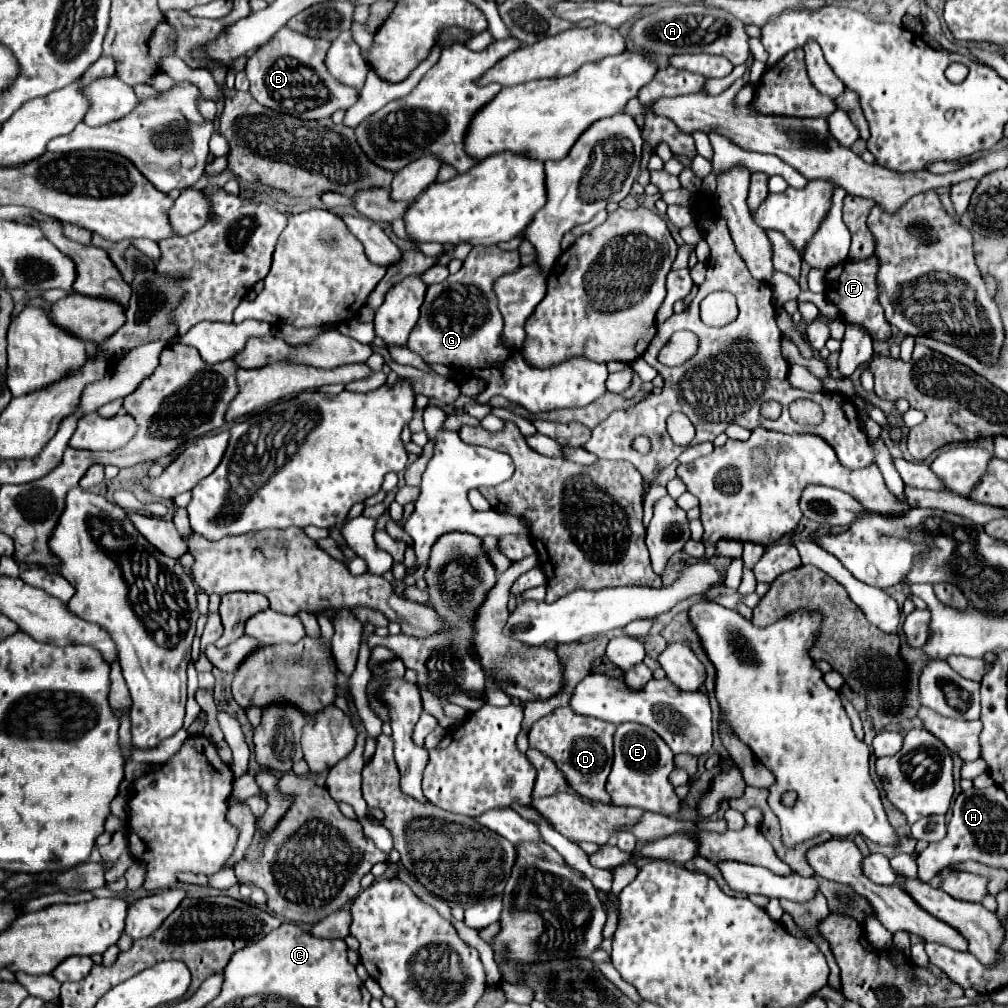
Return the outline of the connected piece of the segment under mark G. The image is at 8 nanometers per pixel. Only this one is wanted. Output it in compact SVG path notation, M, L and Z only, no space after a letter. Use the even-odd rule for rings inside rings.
M472 247L458 273L428 287L420 319L408 337L406 347L418 353L426 363L442 363L454 371L464 371L470 377L486 381L486 389L474 397L476 403L504 397L522 405L530 413L540 413L564 407L584 407L598 399L606 391L606 363L602 365L584 357L572 357L540 371L528 365L518 349L510 349L502 343L504 319L500 317L498 299L492 289L500 275L520 267L520 259L512 251L508 251L506 259L498 259L498 253L498 247ZM470 285L480 291L470 291Z

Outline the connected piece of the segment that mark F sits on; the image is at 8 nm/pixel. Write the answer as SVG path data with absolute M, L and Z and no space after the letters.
M868 257L864 261L846 259L844 263L838 263L836 267L828 269L826 271L826 299L838 307L840 319L844 323L864 327L872 335L874 341L888 341L892 331L878 301L878 285L876 285L878 263L880 261L876 257Z

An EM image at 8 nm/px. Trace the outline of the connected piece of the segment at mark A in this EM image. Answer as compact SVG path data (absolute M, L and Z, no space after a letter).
M674 3L672 7L662 7L658 11L652 11L644 17L640 17L630 31L630 39L636 47L642 47L648 53L658 55L680 55L680 53L712 53L712 55L724 55L734 65L746 63L746 59L752 55L748 47L748 33L746 25L740 23L734 15L728 15L728 11L720 11L716 7L706 5L680 5Z

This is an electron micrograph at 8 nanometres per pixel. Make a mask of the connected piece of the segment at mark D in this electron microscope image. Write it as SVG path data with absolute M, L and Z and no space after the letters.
M568 705L568 707L558 707L550 715L536 721L532 731L528 733L528 739L530 739L530 747L552 757L552 761L558 765L558 769L564 773L564 777L568 779L568 783L578 795L592 801L610 803L610 797L604 785L612 767L614 731L616 731L616 725L586 717L586 715L576 715Z

